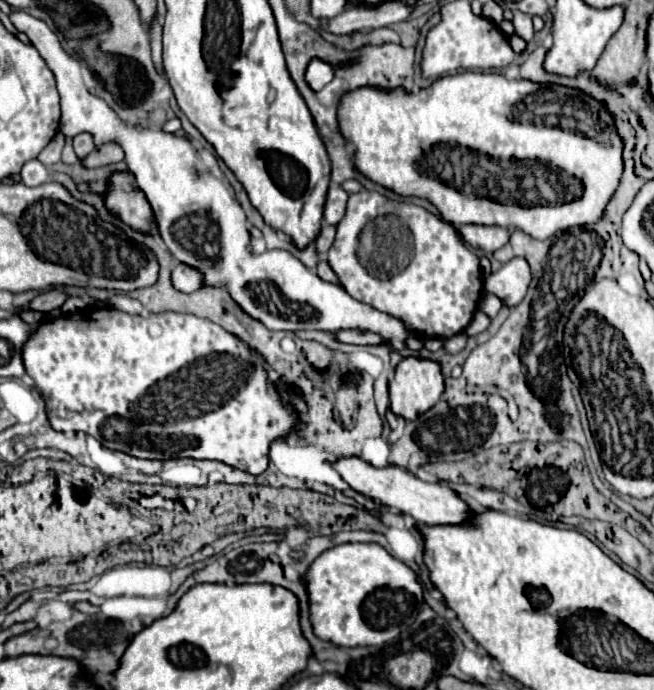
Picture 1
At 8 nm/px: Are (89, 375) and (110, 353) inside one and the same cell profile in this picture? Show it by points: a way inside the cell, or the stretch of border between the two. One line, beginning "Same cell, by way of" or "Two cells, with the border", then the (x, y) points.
Same cell, by way of (103, 367)

